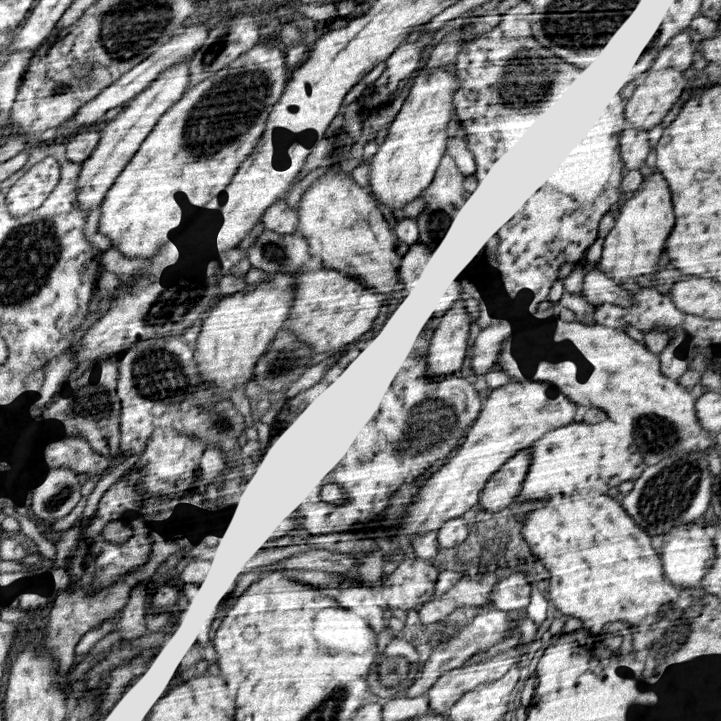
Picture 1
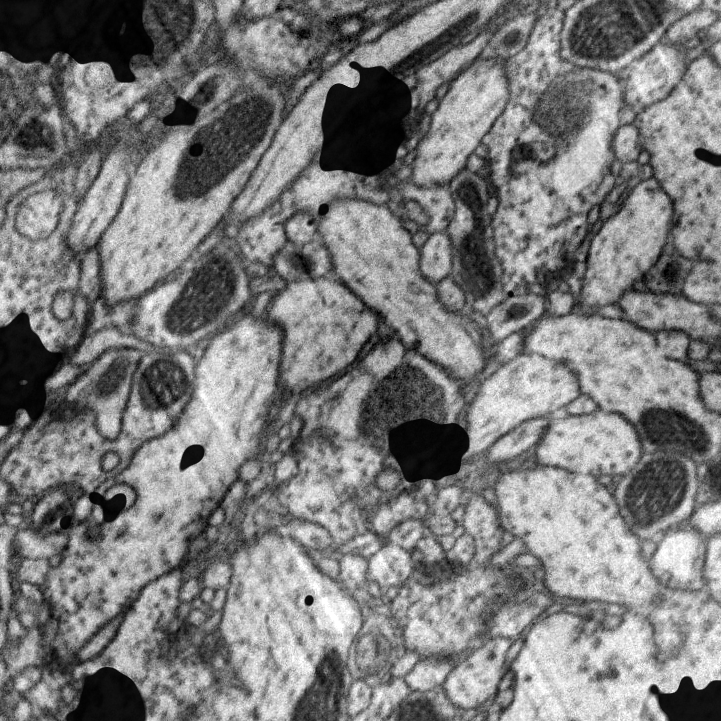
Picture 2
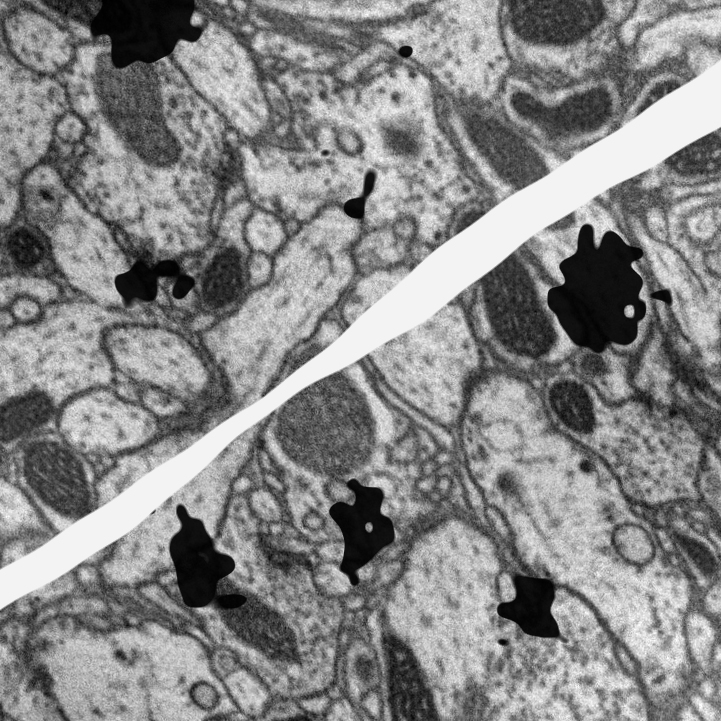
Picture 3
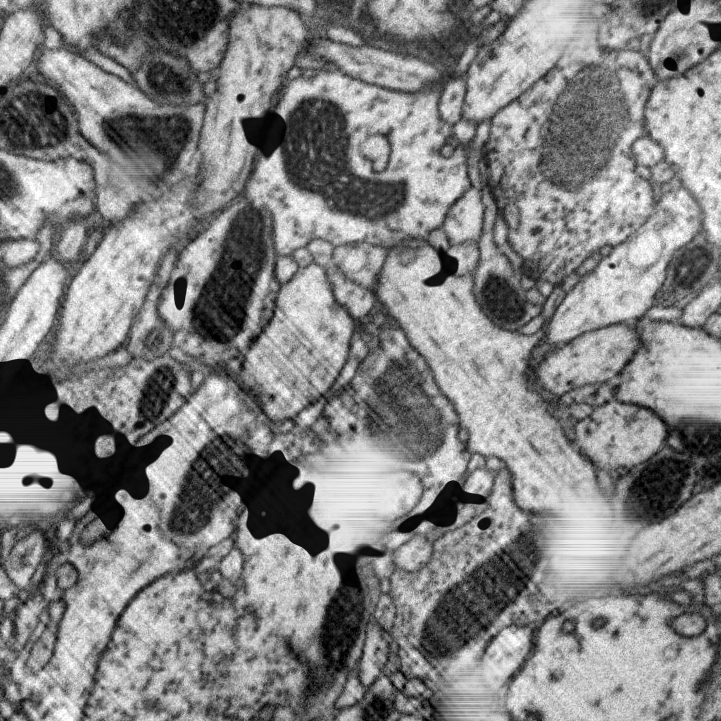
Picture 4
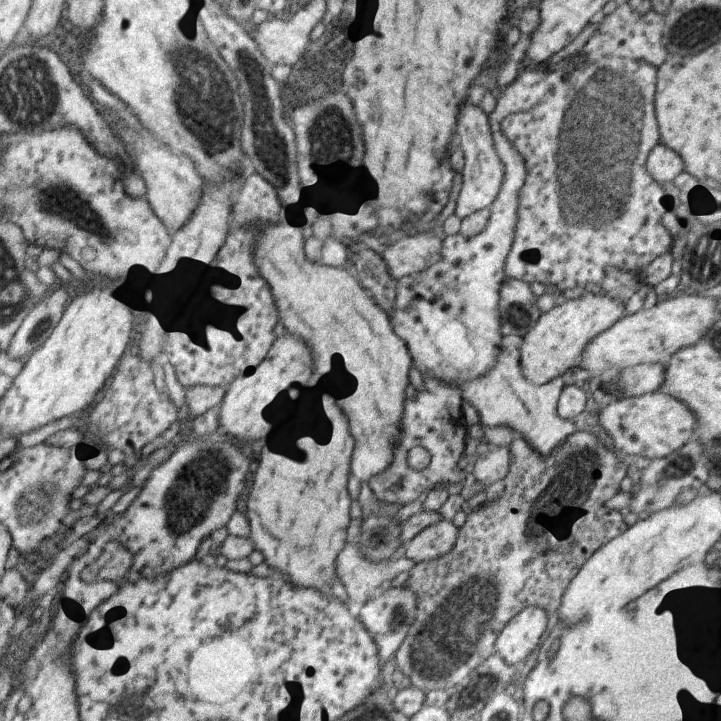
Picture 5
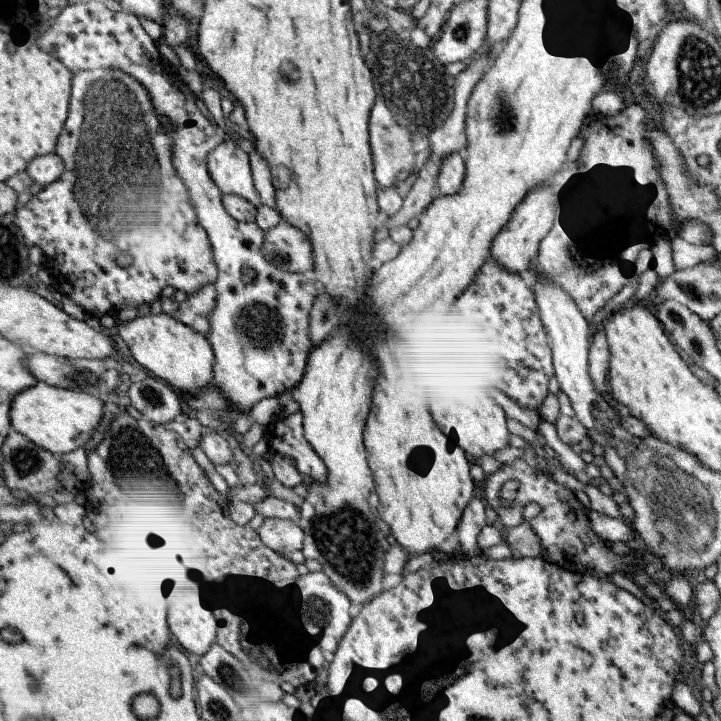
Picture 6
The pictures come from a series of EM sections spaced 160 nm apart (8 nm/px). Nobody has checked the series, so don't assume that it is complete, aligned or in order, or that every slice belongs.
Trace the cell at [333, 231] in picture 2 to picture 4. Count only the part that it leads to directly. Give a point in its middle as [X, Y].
[484, 370]

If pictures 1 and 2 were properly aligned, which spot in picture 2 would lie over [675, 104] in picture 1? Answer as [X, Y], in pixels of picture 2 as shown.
[665, 96]

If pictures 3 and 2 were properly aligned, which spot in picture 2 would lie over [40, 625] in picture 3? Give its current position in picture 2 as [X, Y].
[688, 612]

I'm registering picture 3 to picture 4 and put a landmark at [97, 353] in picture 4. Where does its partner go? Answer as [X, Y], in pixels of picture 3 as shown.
[632, 366]

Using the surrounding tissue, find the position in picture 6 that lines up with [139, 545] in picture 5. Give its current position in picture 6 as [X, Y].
[581, 545]

